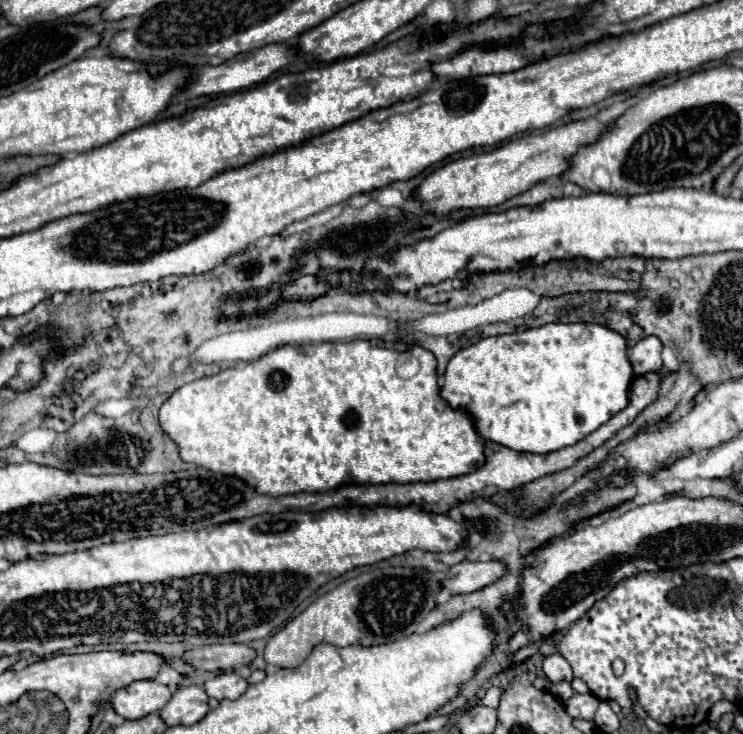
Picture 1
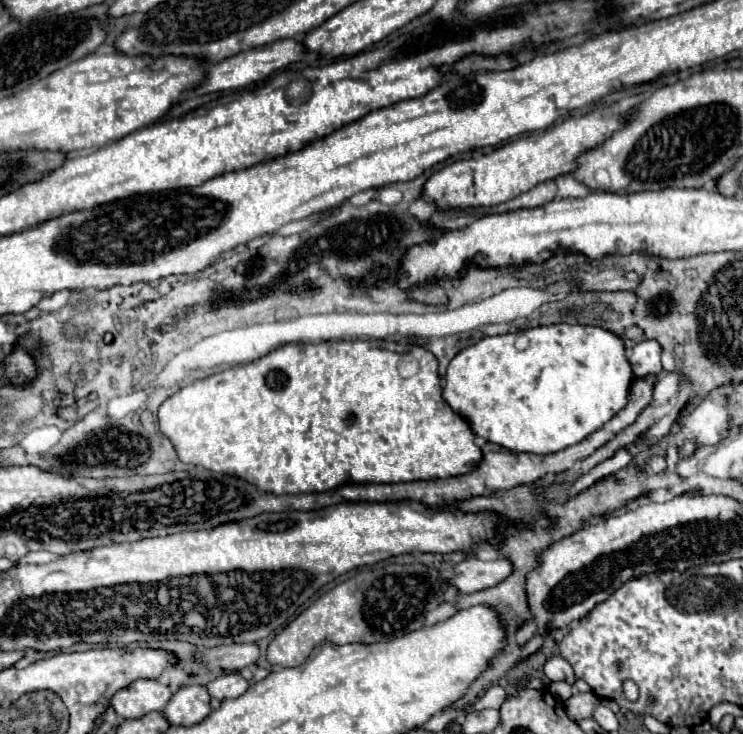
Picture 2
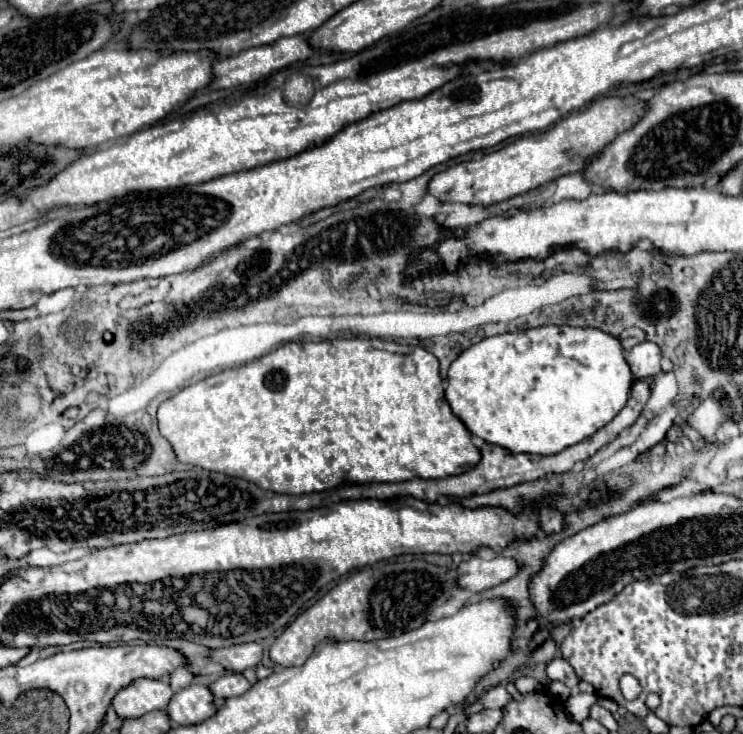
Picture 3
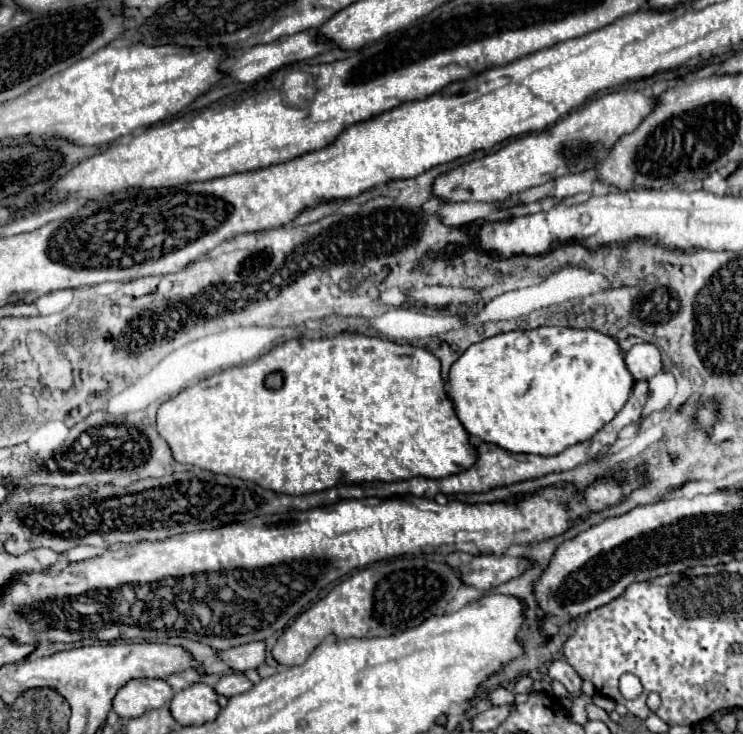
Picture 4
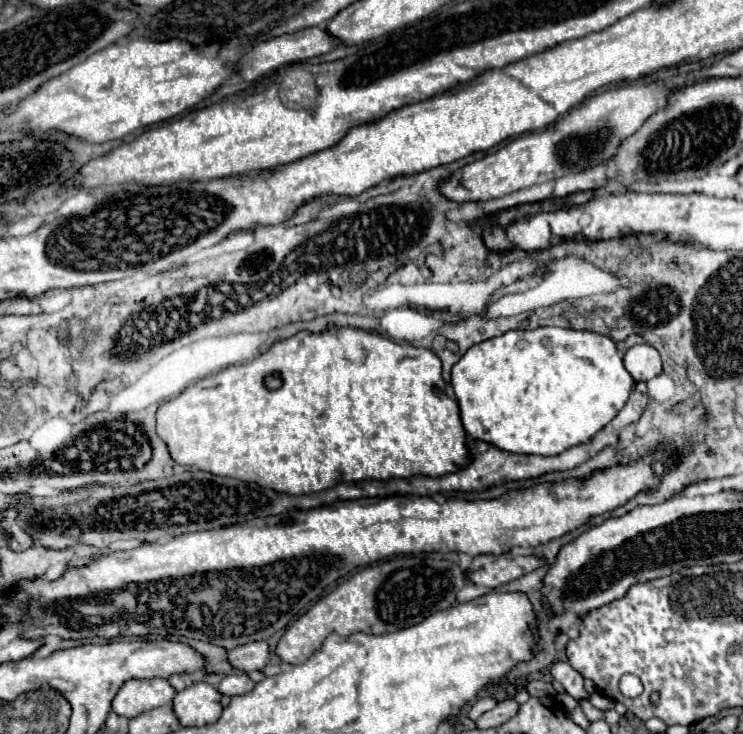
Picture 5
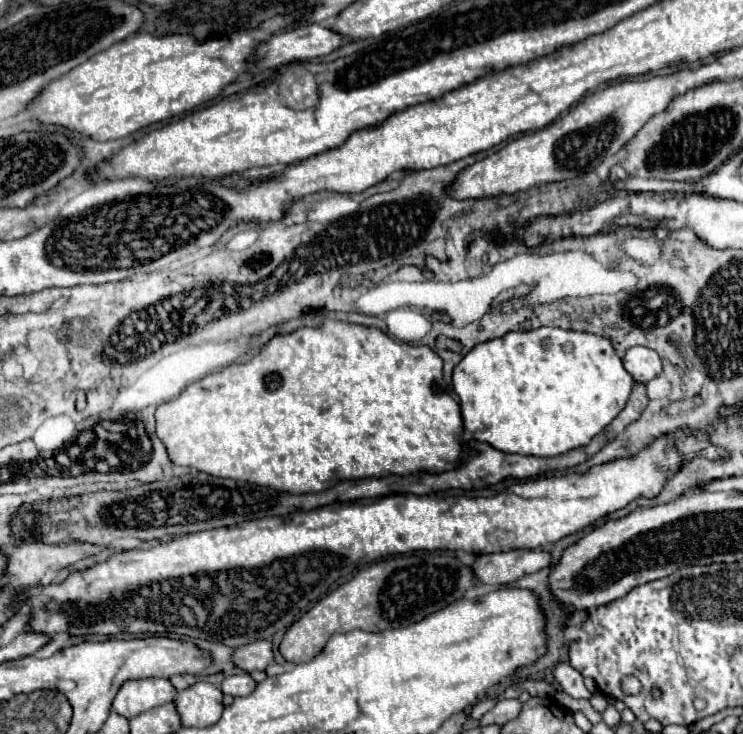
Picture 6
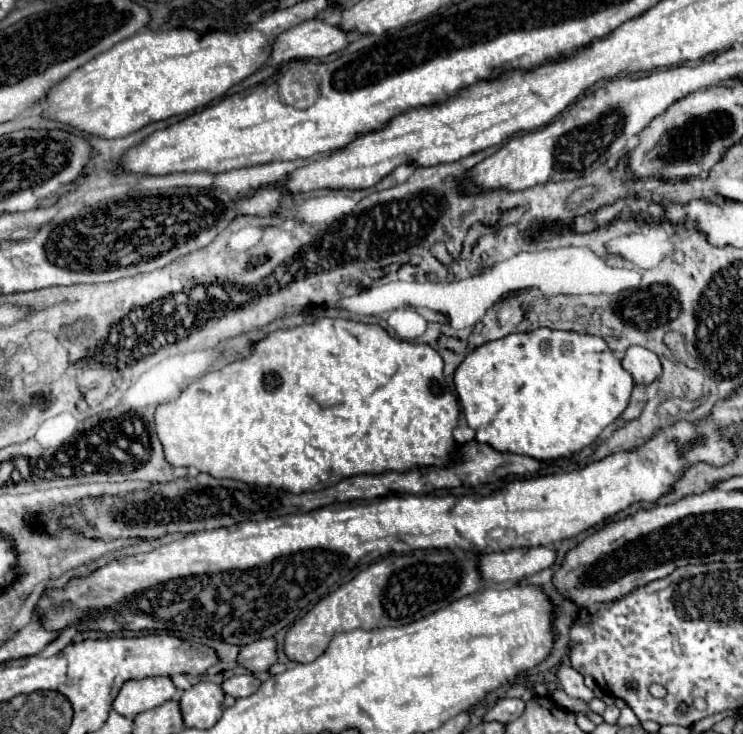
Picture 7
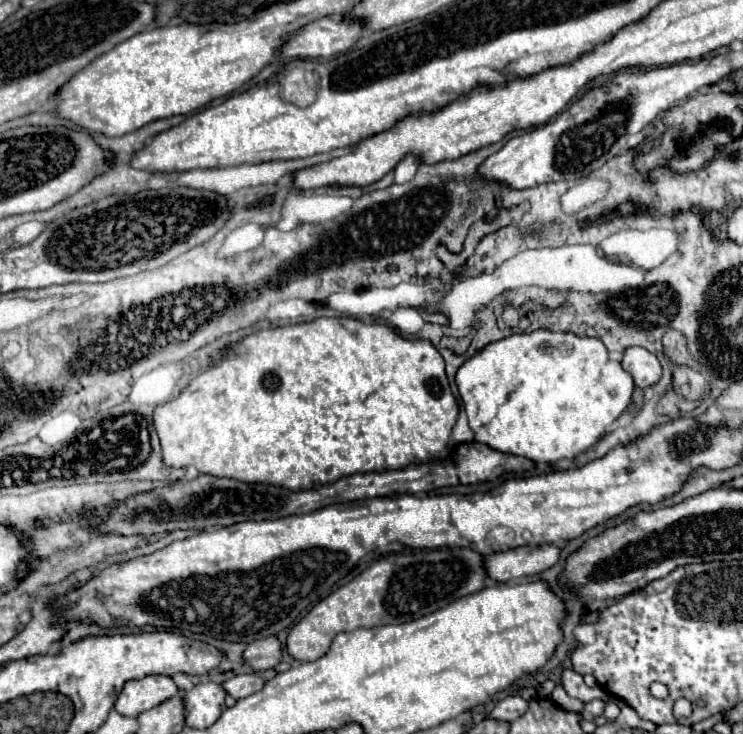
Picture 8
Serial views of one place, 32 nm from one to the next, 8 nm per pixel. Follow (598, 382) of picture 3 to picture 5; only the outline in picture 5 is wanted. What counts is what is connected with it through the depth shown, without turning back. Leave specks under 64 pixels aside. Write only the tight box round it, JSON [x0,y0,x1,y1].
[450,326,634,456]

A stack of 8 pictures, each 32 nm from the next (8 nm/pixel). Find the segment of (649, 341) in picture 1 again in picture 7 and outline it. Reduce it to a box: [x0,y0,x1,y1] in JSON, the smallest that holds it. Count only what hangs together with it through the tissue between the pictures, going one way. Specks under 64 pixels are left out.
[622,346,662,386]

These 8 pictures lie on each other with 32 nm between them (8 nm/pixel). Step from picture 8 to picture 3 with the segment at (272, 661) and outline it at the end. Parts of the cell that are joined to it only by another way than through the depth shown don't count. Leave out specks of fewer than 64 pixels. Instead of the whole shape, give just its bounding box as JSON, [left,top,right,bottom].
[208,642,262,672]

